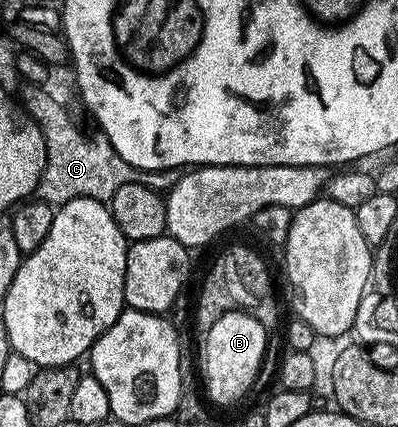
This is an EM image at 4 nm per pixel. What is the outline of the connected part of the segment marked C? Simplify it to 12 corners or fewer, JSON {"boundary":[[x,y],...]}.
{"boundary":[[21,86],[46,141],[38,195],[59,209],[127,183],[167,193],[181,172],[139,171],[91,143],[43,86]]}

